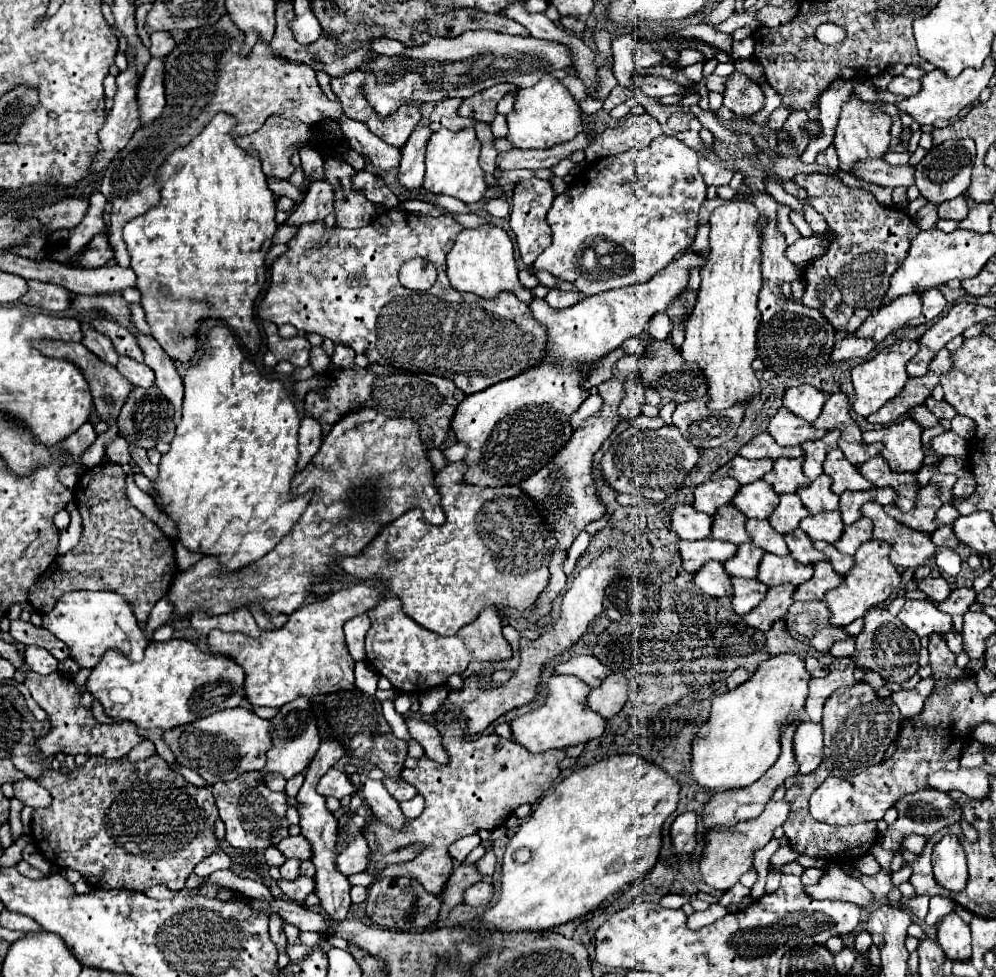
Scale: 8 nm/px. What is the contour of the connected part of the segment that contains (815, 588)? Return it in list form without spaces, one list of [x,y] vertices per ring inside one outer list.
[[[829,561],[815,563],[815,573],[809,581],[801,583],[801,587],[795,589],[793,599],[795,601],[813,601],[813,599],[823,599],[823,595],[831,589],[835,589],[841,583],[841,575],[833,571]]]

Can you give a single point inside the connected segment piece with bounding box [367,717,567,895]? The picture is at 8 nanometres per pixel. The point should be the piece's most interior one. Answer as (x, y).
(486, 779)

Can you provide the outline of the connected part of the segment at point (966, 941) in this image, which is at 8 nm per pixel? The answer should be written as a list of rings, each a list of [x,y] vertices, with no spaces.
[[[949,913],[937,927],[937,943],[943,947],[949,959],[971,957],[971,929],[955,913]]]

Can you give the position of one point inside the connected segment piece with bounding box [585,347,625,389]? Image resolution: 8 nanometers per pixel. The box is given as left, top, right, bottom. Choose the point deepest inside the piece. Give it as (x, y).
(603, 372)

